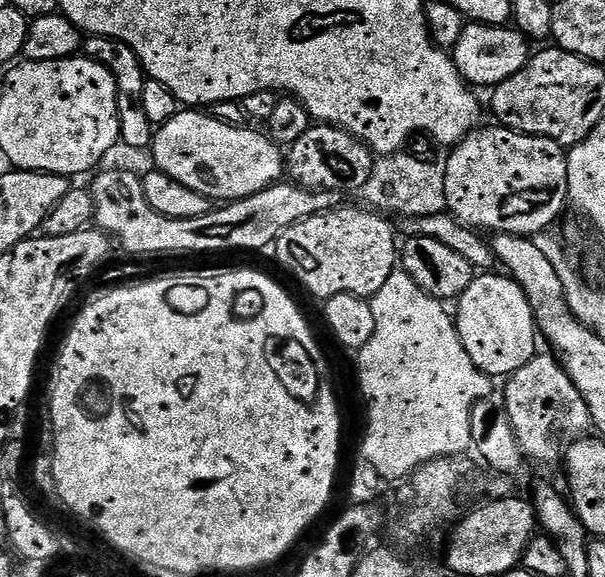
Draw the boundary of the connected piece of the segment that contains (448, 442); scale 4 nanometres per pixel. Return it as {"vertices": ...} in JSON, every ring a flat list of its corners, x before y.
{"vertices":[[393,271,382,283,382,291,370,298,374,311,374,335,370,343,358,350,360,389,368,400,368,434,364,437,363,460,371,465,380,479,400,481,411,478,420,465,439,457,458,457,473,448,470,415,474,403,493,392,493,378,487,377,466,355,445,302,437,301,403,271]]}

